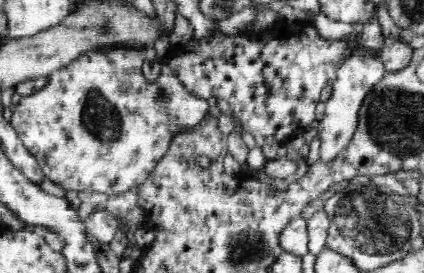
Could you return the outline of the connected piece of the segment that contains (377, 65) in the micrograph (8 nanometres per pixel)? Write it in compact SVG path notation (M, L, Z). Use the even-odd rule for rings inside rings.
M356 48L348 58L345 58L337 70L337 77L332 82L332 93L325 102L324 118L319 122L320 150L319 160L325 163L336 160L356 133L360 108L364 98L372 92L378 82L384 80L386 70L381 57L368 57L364 51Z

